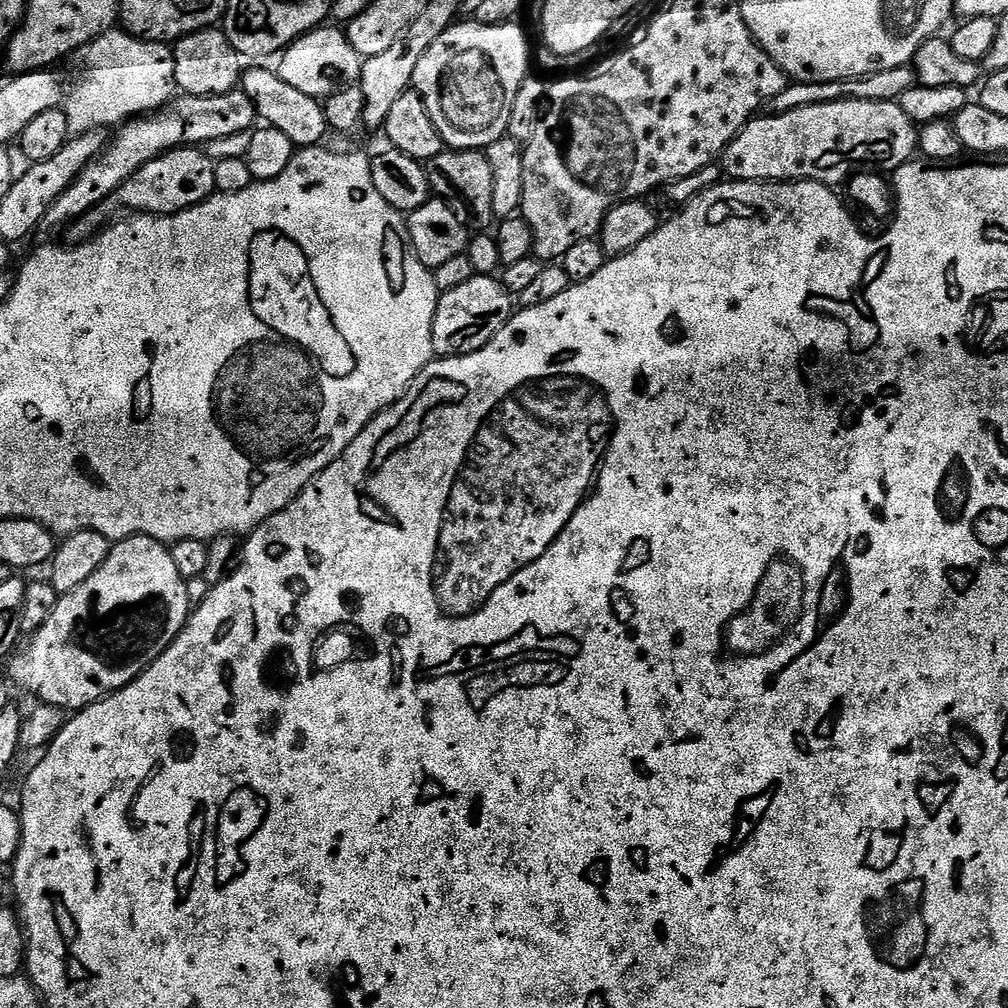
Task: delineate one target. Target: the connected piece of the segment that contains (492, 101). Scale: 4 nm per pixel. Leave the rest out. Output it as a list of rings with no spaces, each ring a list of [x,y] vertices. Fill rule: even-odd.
[[[457,22],[432,43],[426,54],[422,54],[418,70],[414,70],[412,88],[422,98],[430,114],[430,122],[434,122],[438,134],[449,149],[484,150],[507,133],[514,98],[518,98],[522,82],[530,76],[528,40],[518,25],[516,22],[510,24]]]

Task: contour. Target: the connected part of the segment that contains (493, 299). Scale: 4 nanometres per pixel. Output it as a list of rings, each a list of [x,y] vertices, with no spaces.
[[[475,276],[454,290],[440,293],[434,316],[432,351],[437,357],[465,356],[485,348],[514,314],[514,297],[496,276]]]

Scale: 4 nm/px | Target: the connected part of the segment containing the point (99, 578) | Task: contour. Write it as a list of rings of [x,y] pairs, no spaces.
[[[149,536],[118,540],[106,562],[91,578],[86,578],[78,590],[61,595],[44,625],[31,635],[32,641],[11,657],[12,665],[6,672],[15,687],[17,684],[30,695],[41,696],[44,704],[65,710],[88,708],[139,678],[176,641],[189,615],[188,585],[182,574],[178,574],[171,551]]]

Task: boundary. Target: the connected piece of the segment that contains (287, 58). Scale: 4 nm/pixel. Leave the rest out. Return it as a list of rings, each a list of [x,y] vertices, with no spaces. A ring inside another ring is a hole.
[[[332,24],[312,29],[292,41],[281,53],[279,60],[279,64],[276,65],[279,77],[302,94],[319,100],[327,99],[344,88],[357,85],[364,61],[363,57],[350,46],[347,33],[341,27]]]

